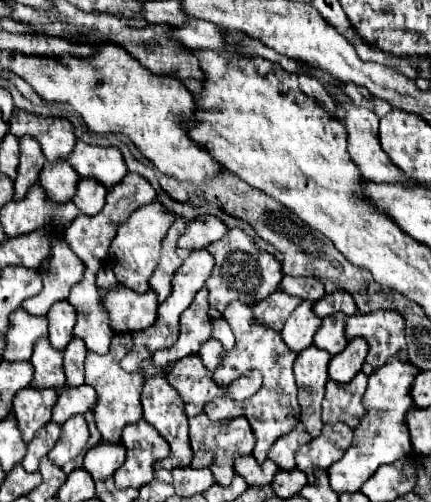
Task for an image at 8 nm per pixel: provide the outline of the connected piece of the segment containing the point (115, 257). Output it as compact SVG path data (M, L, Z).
M154 200L154 202L138 208L138 212L134 212L122 226L118 226L118 234L110 244L106 262L110 262L118 282L122 286L126 286L138 294L148 290L148 278L160 260L160 242L166 236L166 232L174 220L176 220L176 216L166 212L162 202Z

